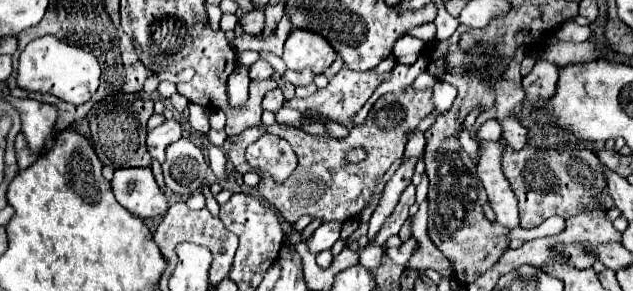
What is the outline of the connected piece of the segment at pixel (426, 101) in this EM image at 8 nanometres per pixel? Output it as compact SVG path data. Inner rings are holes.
M407 87L401 93L387 93L377 99L373 109L369 111L367 119L353 127L345 139L331 139L331 137L319 137L319 135L299 135L299 131L291 127L281 125L257 125L251 129L245 129L243 133L229 137L223 145L225 155L229 157L231 165L241 173L251 171L251 166L245 161L245 149L255 143L261 135L273 133L293 147L295 155L299 157L299 165L291 177L278 185L269 174L260 174L259 193L271 203L277 205L277 211L285 217L285 221L295 223L301 215L311 215L315 219L327 221L347 221L359 215L359 211L367 205L379 177L397 161L403 157L407 133L413 131L423 117L427 117L435 109L433 105L433 87L427 89L415 89ZM353 147L365 147L367 157L365 161L351 165L345 163L343 157Z

